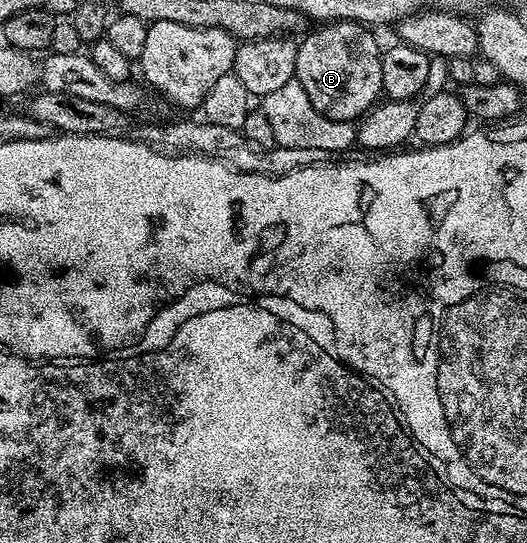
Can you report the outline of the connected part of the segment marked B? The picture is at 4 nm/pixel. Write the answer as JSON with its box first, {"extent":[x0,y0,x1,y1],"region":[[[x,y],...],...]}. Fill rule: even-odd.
{"extent":[295,20,384,123],"region":[[[333,20],[319,28],[321,30],[313,34],[305,33],[299,39],[295,81],[306,88],[310,104],[314,104],[322,116],[339,122],[355,123],[381,101],[384,93],[380,63],[382,46],[376,43],[375,36],[371,34],[373,31],[359,22]]]}

